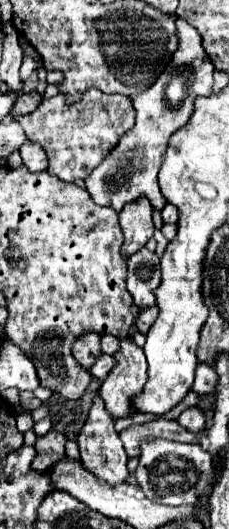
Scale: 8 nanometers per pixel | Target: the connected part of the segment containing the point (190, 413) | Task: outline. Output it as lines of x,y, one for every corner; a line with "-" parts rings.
188,407
180,413
180,417
176,419
184,429
188,431
194,431
194,433
202,433
204,431
204,415
198,407

